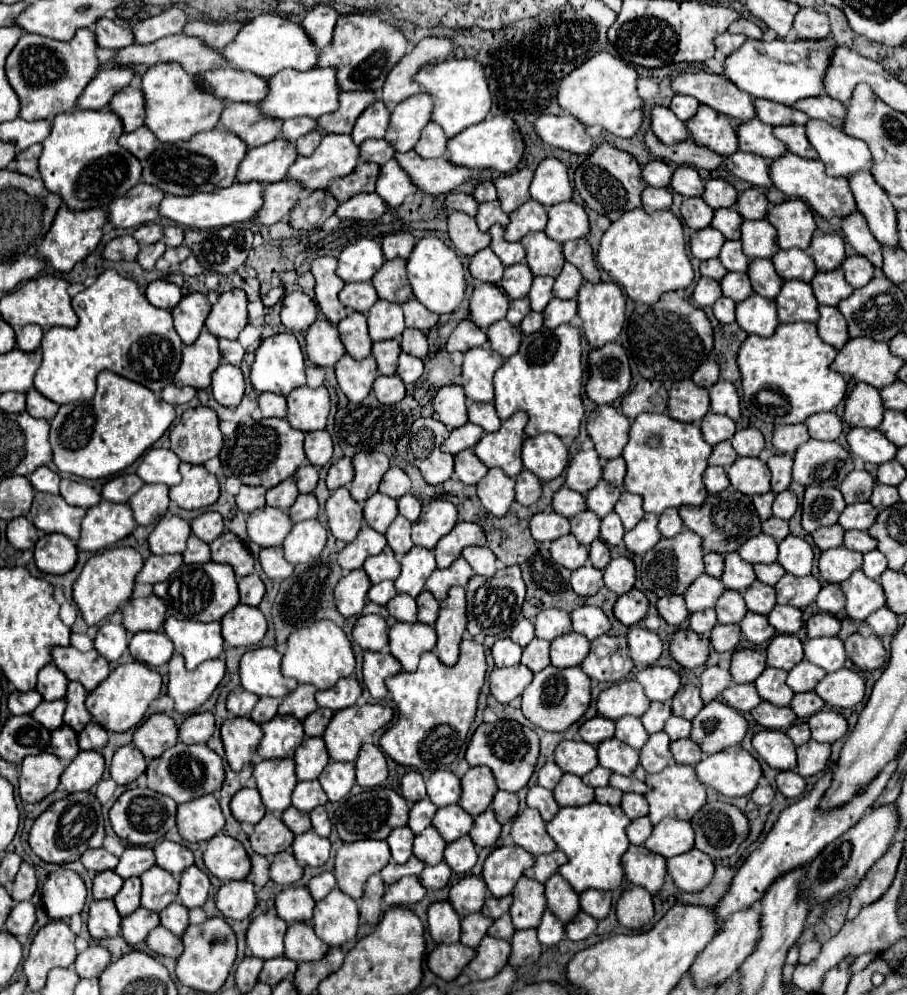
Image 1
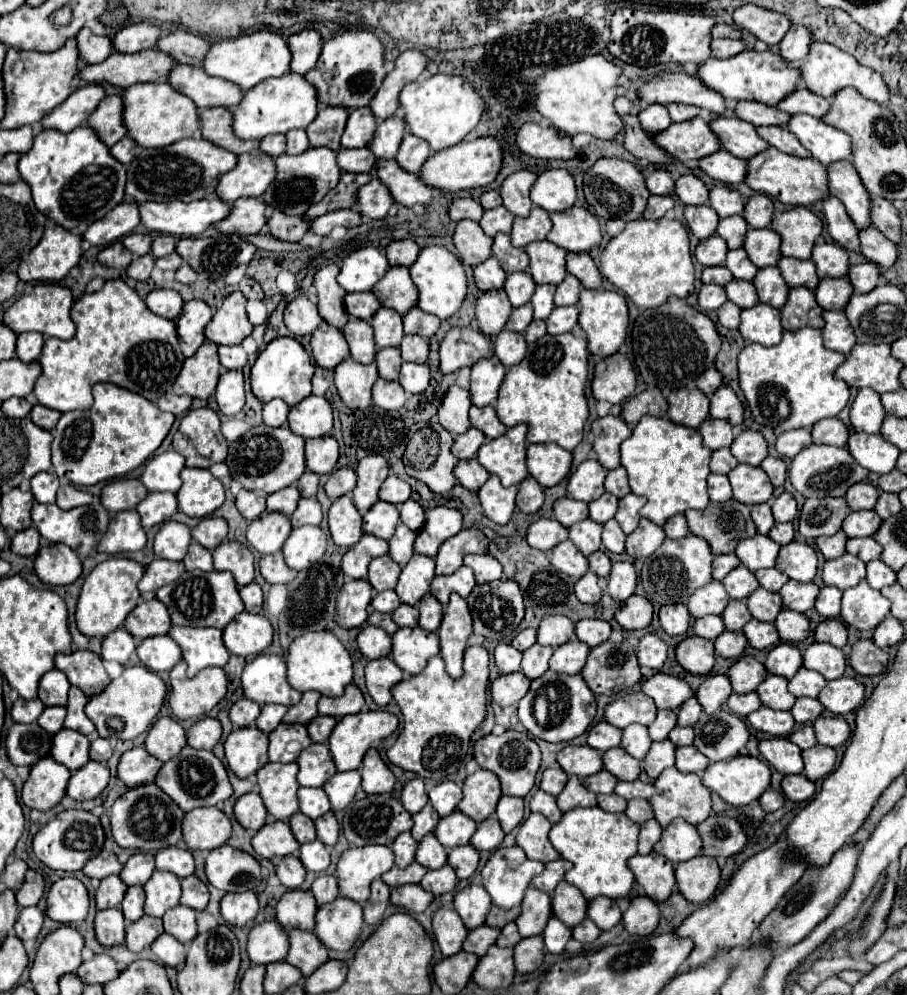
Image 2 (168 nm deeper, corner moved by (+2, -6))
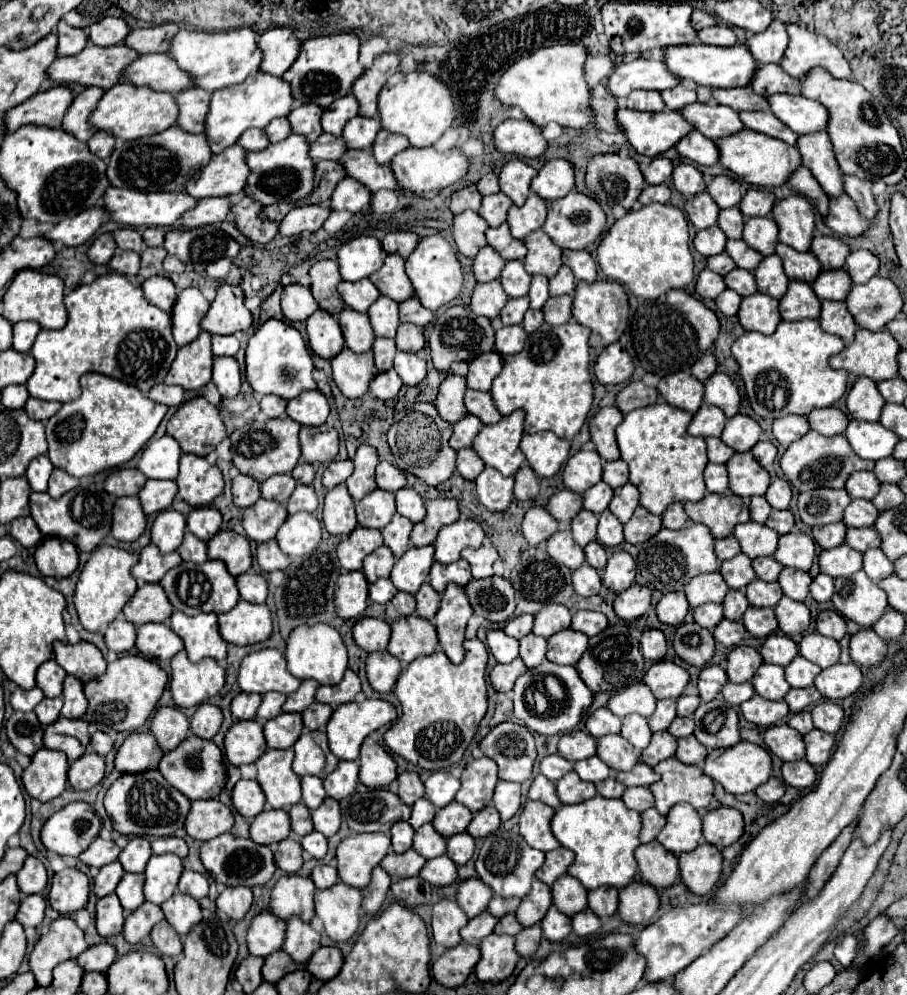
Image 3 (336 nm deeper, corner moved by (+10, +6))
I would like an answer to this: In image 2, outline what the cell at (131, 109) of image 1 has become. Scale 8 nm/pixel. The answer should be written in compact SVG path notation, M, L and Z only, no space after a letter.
M121 96L103 98L97 110L89 116L89 126L97 130L99 138L109 148L121 138L125 138L127 128L123 124L123 98Z

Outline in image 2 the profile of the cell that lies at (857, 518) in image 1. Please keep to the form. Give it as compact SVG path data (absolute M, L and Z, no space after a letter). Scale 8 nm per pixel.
M873 510L851 512L843 522L843 532L851 536L873 536L881 524L881 518Z

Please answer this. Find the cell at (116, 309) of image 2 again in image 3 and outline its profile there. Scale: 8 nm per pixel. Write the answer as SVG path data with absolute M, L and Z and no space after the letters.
M109 272L105 276L99 276L93 284L77 286L69 296L65 296L65 308L69 314L67 326L61 330L41 330L31 348L31 354L37 360L37 368L27 380L27 390L31 396L39 400L71 402L81 394L79 378L85 372L113 376L115 380L137 386L141 392L147 392L155 384L163 382L179 346L175 344L171 334L171 314L149 304L143 296L141 286L131 284L125 276L117 272Z

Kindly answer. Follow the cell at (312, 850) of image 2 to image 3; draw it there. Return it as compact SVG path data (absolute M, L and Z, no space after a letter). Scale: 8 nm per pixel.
M311 832L301 838L303 850L307 850L315 860L321 860L327 854L327 838L319 832Z

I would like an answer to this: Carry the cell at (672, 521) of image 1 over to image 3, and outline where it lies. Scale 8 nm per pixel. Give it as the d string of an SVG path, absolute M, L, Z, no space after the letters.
M675 502L675 504L671 504L665 512L663 512L663 526L665 528L671 528L671 530L679 530L679 528L683 528L683 526L687 526L689 524L689 518L687 518L687 512L685 512L685 508L683 508L683 504L681 502Z

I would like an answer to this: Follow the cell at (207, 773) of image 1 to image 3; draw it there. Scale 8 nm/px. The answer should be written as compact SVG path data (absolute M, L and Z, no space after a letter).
M187 736L185 742L179 744L179 748L163 754L163 758L159 762L159 772L171 786L181 790L191 800L217 798L219 792L223 790L225 778L227 778L225 766L223 766L223 756L221 756L221 750L217 748L217 744L213 740L203 740L197 736Z

